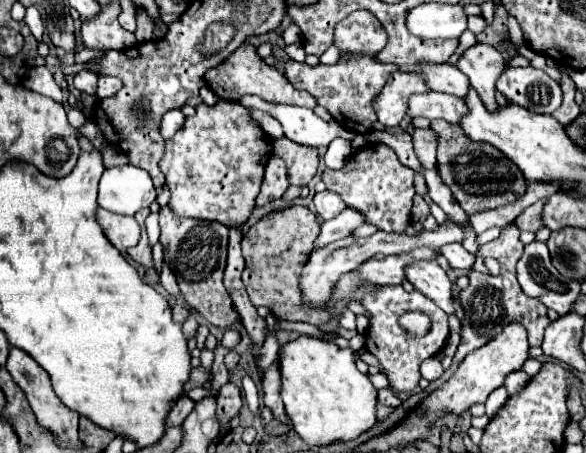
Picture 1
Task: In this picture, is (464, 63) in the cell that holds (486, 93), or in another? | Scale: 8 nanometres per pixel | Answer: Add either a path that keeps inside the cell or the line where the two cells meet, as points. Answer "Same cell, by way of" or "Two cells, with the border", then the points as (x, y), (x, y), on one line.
Same cell, by way of (480, 80)

